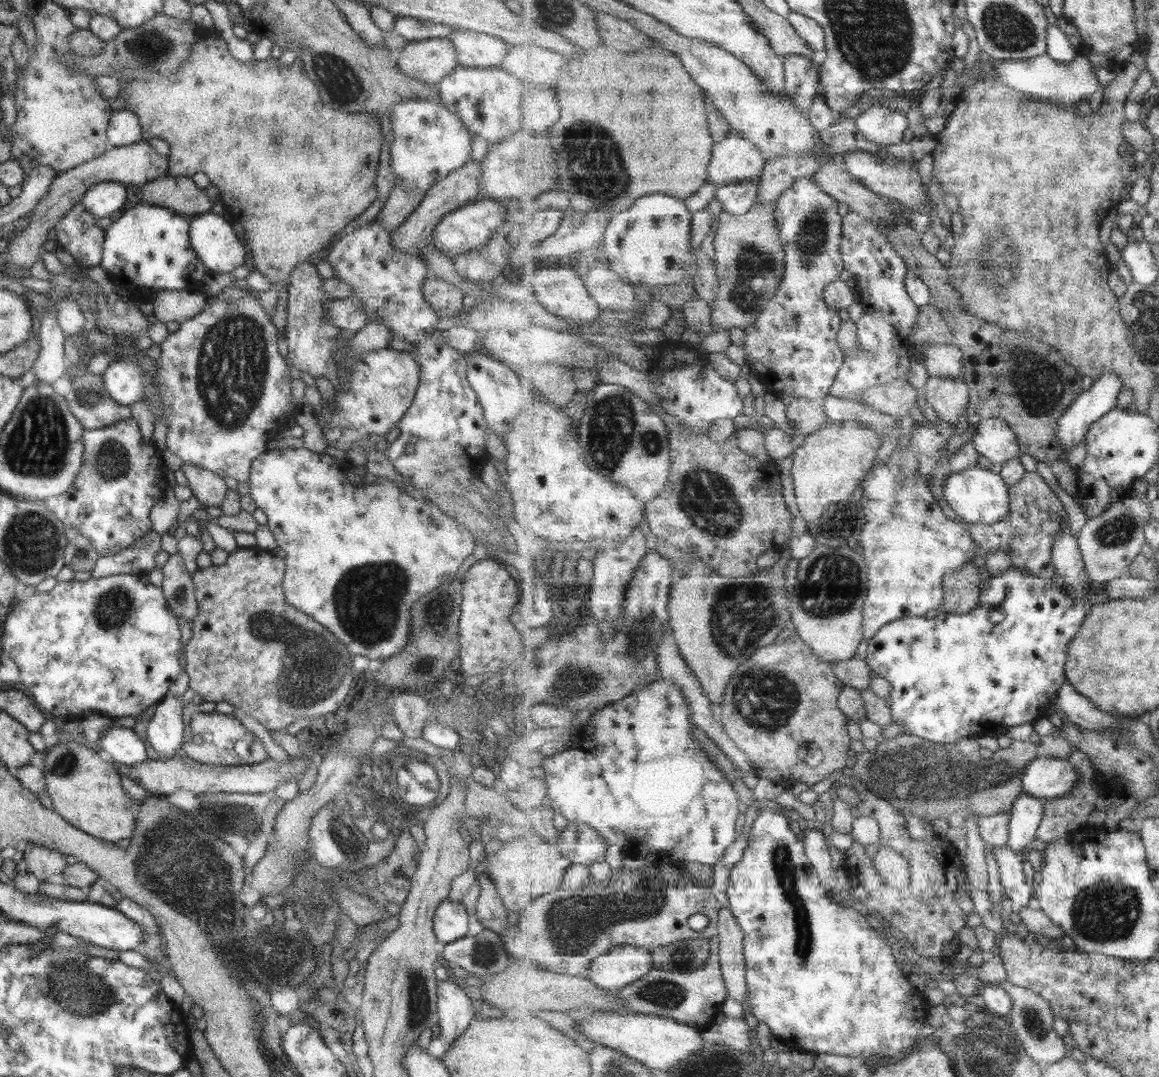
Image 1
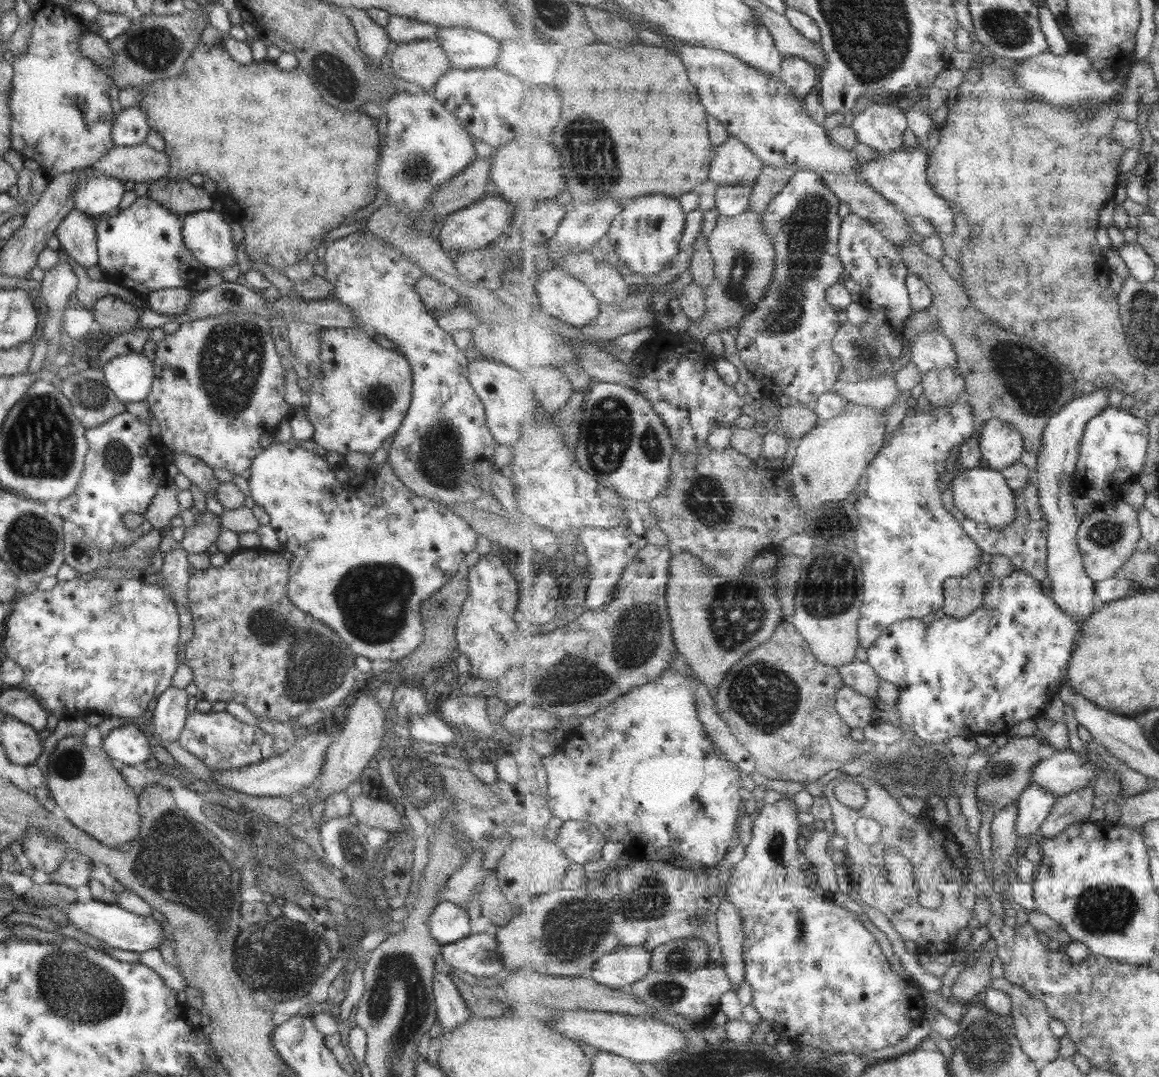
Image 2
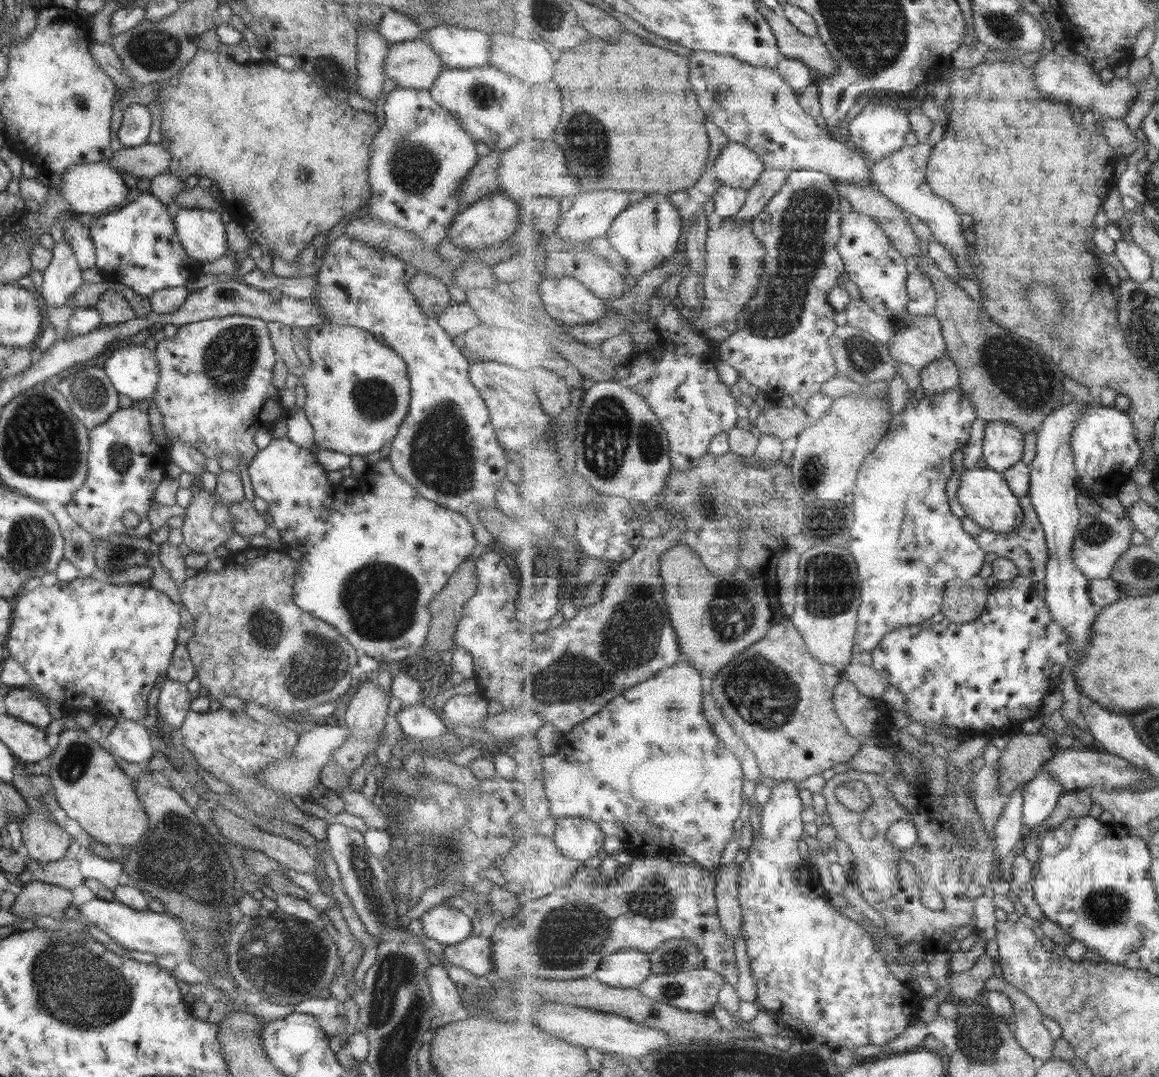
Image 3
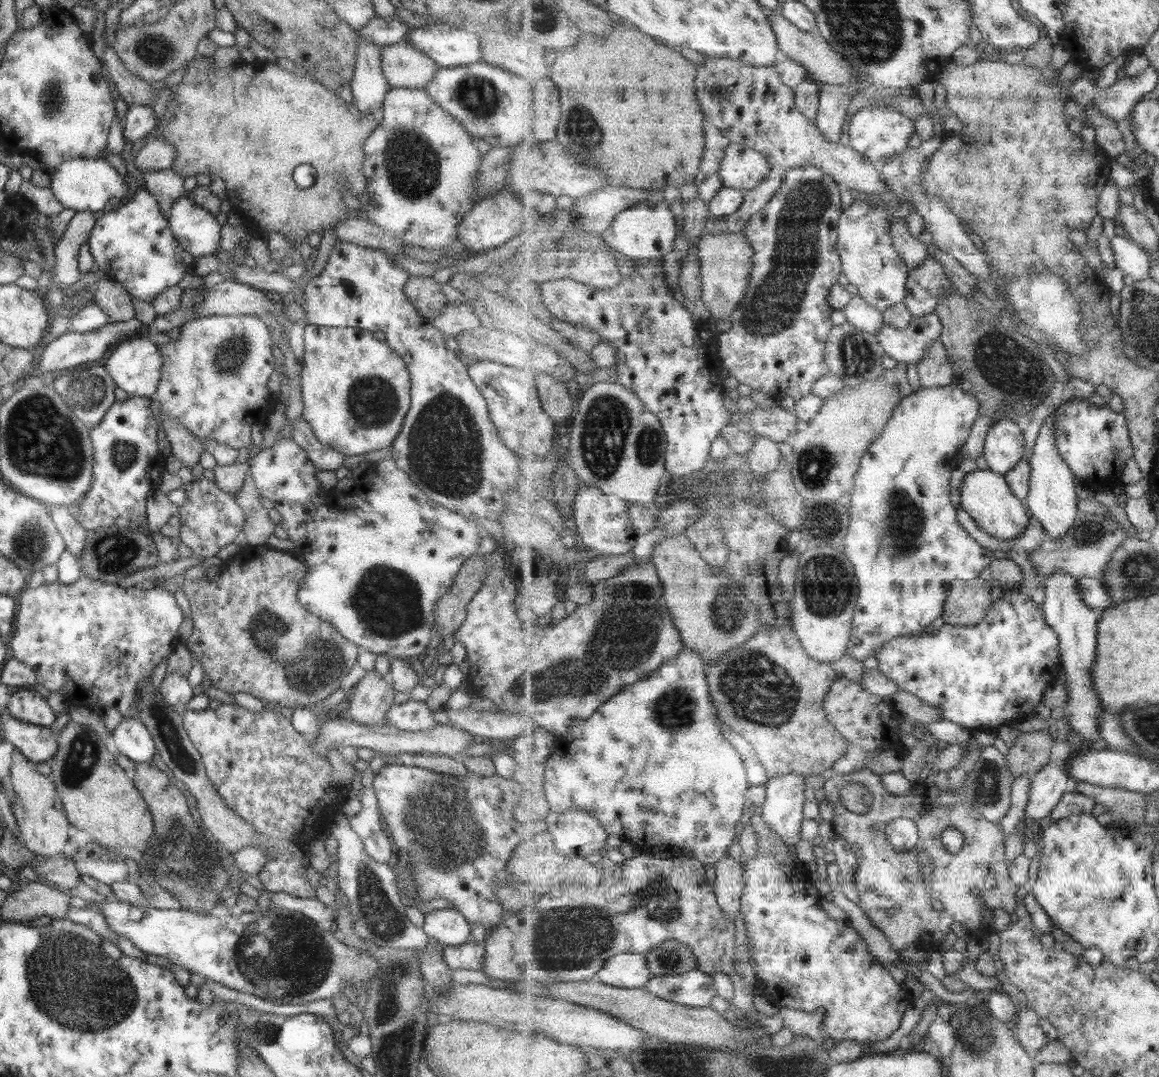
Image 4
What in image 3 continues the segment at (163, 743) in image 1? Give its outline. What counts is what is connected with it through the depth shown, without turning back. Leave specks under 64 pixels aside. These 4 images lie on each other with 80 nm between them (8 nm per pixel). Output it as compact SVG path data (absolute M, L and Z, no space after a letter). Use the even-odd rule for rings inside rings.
M167 679L160 686L156 704L157 714L167 724L179 728L185 718L185 713L190 710L189 704L192 699L185 685Z

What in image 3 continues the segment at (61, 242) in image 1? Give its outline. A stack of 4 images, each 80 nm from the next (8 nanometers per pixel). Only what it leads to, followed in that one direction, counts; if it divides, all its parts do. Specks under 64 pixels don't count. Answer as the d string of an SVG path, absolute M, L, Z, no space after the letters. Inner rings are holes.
M73 213L63 225L63 241L67 241L73 249L76 264L80 271L91 269L95 263L94 246L91 242L87 226L76 221L77 213Z

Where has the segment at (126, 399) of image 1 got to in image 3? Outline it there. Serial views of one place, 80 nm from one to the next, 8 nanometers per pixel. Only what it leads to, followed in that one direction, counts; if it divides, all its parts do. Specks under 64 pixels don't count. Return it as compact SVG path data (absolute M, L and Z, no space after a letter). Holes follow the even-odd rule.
M128 345L115 349L102 369L117 394L128 396L131 401L152 398L159 369L154 352L144 345Z

